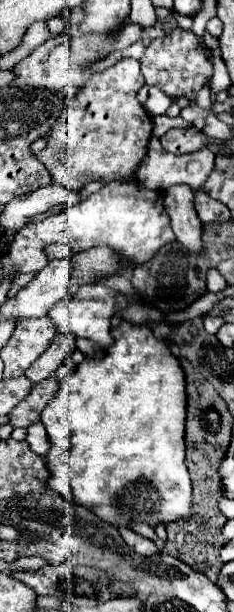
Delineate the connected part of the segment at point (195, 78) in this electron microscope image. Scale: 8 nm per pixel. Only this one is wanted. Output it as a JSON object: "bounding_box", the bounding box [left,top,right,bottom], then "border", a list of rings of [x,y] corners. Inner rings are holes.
{"bounding_box":[140,27,212,97],"border":[[[180,27],[166,37],[154,39],[140,63],[146,85],[154,85],[170,97],[186,97],[190,91],[198,91],[212,77],[212,63],[206,59],[202,41],[194,33]]]}

